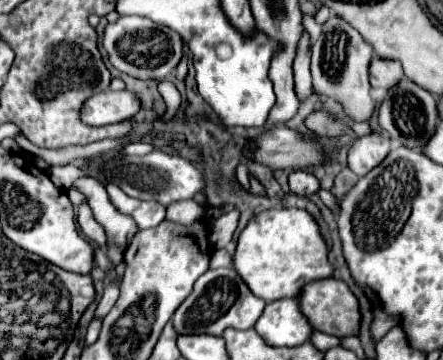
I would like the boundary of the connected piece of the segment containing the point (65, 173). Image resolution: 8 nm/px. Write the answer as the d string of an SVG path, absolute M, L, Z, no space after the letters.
M55 166L49 169L49 176L59 188L69 188L77 178L83 177L84 172L77 168L67 166Z

